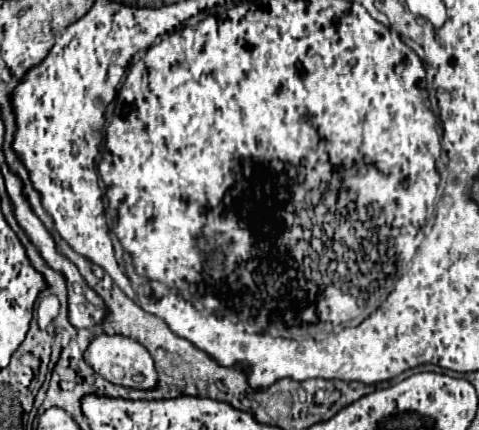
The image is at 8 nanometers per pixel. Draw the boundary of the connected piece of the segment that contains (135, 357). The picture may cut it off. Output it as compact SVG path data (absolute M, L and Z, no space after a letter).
M107 334L95 336L85 352L85 360L99 376L103 376L105 380L113 384L135 388L135 390L153 390L153 386L157 386L157 370L153 366L153 358L145 350L145 346L141 346L133 338L119 336L119 334L117 336L107 336Z

